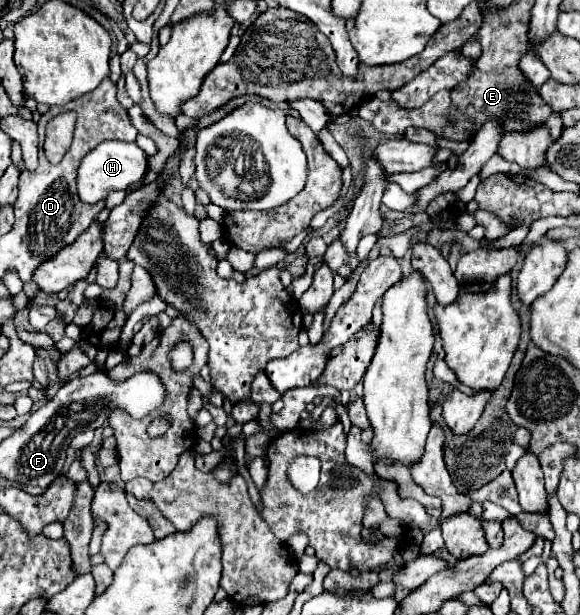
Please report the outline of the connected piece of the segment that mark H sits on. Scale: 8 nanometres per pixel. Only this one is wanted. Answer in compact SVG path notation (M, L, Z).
M105 141L103 145L89 151L77 169L77 195L83 203L97 203L105 199L111 191L125 191L131 183L139 181L147 169L147 155L137 147L137 143Z

